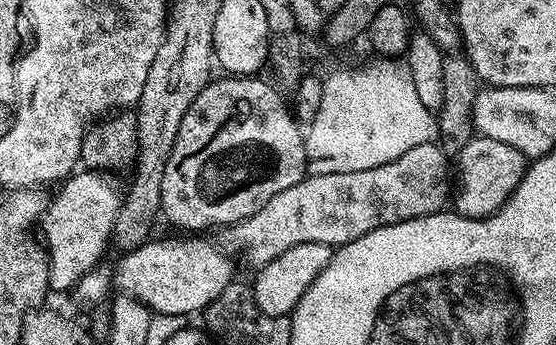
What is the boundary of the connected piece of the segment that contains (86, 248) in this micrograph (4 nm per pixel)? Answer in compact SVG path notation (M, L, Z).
M77 171L60 182L58 189L61 190L55 195L52 194L49 208L45 211L49 214L49 221L53 221L53 233L49 233L49 238L43 241L49 258L50 290L72 290L83 275L102 264L101 256L104 255L105 248L110 248L115 219L123 200L122 190L117 190L117 185L111 178L113 177L104 172Z

